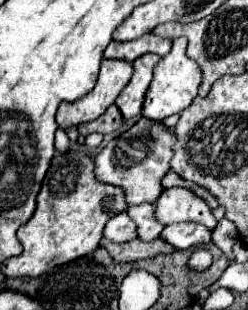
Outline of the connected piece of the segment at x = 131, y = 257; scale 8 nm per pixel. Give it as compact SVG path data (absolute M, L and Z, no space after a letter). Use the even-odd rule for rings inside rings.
M101 239L101 247L105 247L115 263L135 263L141 259L151 259L161 253L173 253L175 249L167 243L161 243L161 239L155 239L153 243L141 243L141 239L133 239L129 243L109 243L107 239Z

